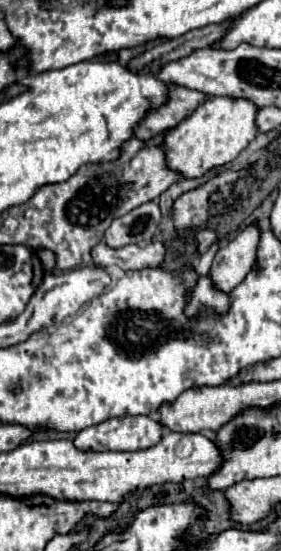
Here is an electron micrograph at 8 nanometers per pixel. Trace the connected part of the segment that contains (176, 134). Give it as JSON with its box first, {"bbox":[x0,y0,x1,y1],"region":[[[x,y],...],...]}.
{"bbox":[162,98,258,178],"region":[[[208,98],[192,116],[162,134],[168,168],[176,170],[182,178],[202,178],[210,170],[232,162],[258,134],[254,124],[256,112],[258,108],[250,100]]]}

